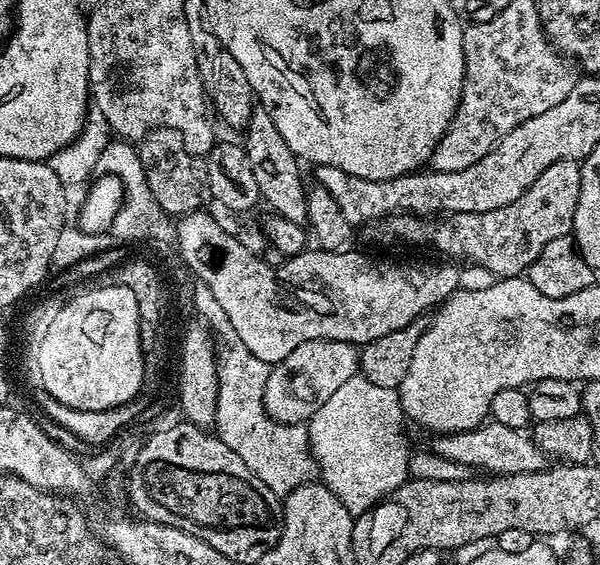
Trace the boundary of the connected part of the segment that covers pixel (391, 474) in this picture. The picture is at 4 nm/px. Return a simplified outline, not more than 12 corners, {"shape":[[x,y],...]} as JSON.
{"shape":[[348,379],[308,420],[354,517],[410,478],[394,388]]}

